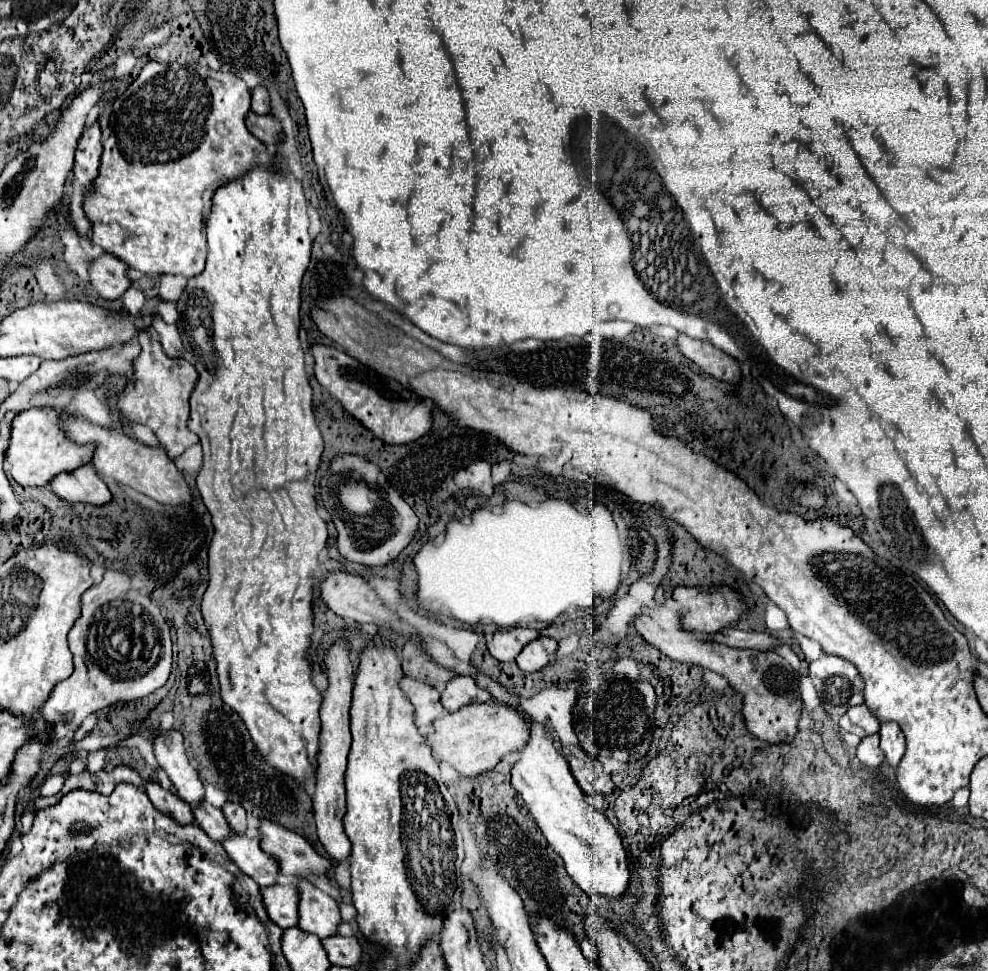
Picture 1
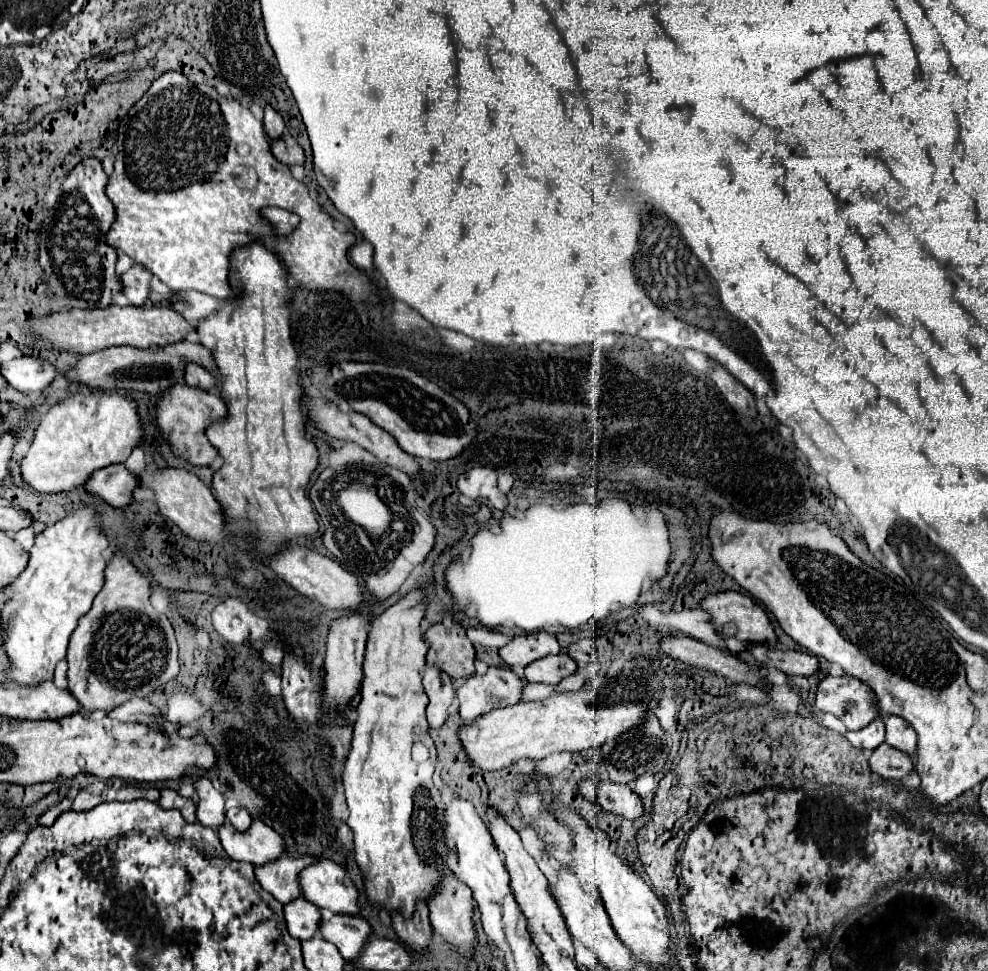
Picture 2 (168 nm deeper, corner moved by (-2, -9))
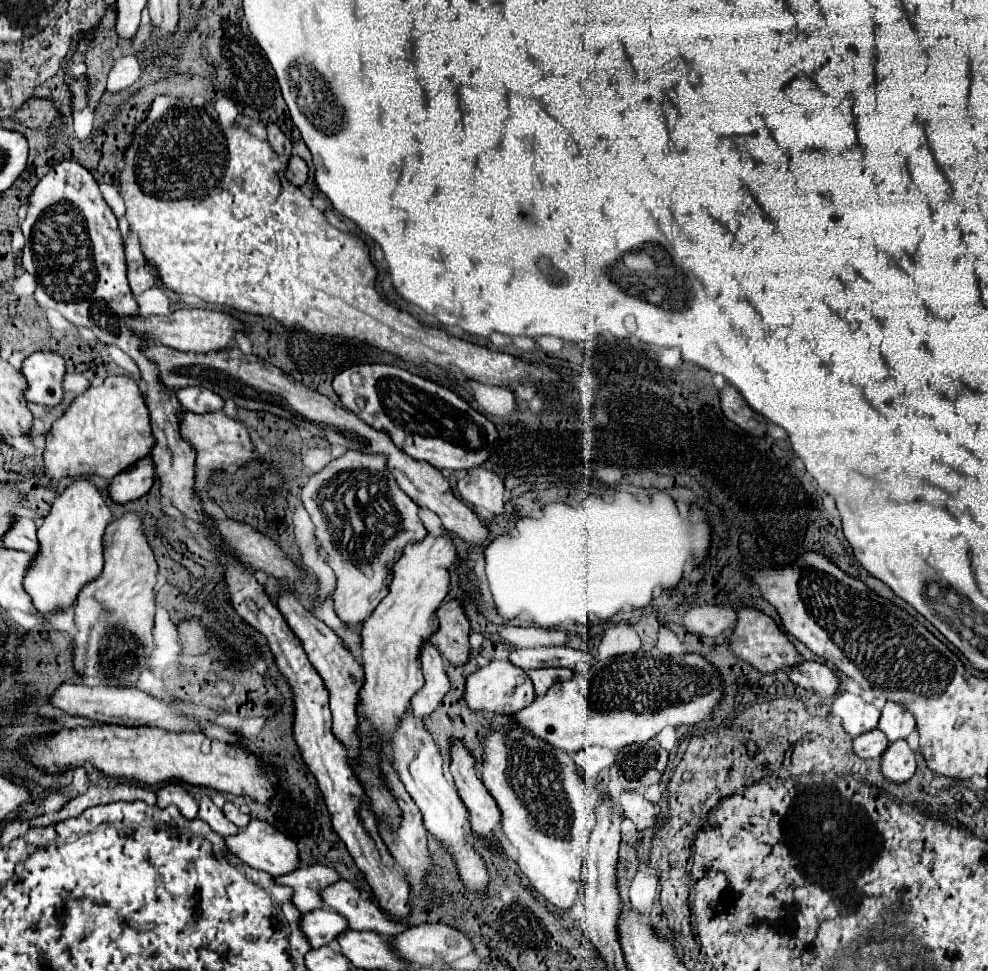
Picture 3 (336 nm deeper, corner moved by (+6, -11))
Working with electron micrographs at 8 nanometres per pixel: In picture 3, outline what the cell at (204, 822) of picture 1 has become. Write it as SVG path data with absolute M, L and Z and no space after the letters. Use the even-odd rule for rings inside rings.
M250 821L248 827L240 829L236 835L230 835L224 839L226 841L226 849L230 855L238 857L240 861L244 861L246 865L250 865L252 869L260 869L266 871L274 877L290 873L298 867L298 849L296 843L292 839L288 839L286 835L282 835L280 831L276 831L270 823L264 821Z

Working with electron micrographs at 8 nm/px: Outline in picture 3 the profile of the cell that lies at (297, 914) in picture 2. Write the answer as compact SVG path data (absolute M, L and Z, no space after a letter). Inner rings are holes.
M328 907L314 909L300 917L300 931L312 947L328 945L336 935L348 929L348 921Z

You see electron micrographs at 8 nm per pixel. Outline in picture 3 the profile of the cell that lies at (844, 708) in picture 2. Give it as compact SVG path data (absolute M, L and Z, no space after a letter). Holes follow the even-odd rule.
M842 691L836 693L830 703L830 715L842 719L844 731L854 737L864 731L876 729L880 719L880 709L876 709L872 703L866 703L860 695Z

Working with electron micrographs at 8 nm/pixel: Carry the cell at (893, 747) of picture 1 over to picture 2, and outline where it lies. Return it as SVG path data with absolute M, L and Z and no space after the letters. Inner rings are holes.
M888 715L884 717L886 723L886 743L914 755L916 751L916 731L912 729L912 725L908 725L908 721L904 721L902 717L894 717Z

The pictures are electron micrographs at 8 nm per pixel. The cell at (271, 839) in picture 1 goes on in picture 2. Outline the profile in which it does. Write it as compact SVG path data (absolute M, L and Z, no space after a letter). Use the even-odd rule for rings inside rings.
M320 859L300 873L300 887L304 899L322 911L336 915L360 915L358 889L338 863Z

